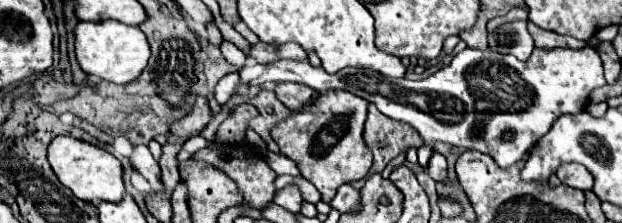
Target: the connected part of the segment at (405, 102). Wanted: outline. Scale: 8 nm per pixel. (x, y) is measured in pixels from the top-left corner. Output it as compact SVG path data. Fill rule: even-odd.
M594 47L584 49L534 49L530 61L518 61L510 55L500 55L490 49L464 49L450 65L442 67L434 75L410 81L392 79L372 69L346 67L330 75L322 67L310 65L310 61L274 61L268 65L246 65L238 71L240 83L234 95L244 95L248 87L264 83L294 81L312 87L318 93L328 89L350 91L378 107L378 111L394 121L412 125L426 145L418 151L418 163L428 167L432 157L430 145L444 141L456 147L476 149L490 155L500 167L518 163L524 153L546 133L552 123L566 113L580 113L586 109L592 89L606 85L604 67Z

